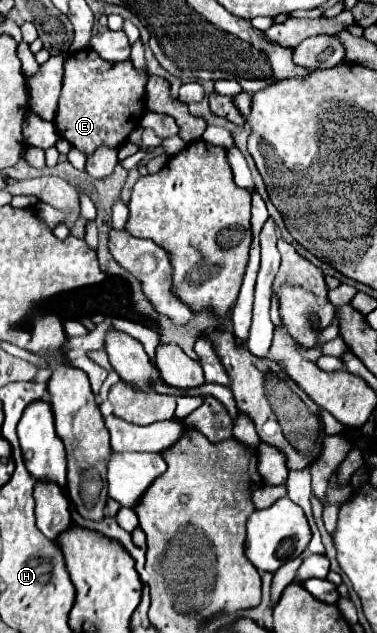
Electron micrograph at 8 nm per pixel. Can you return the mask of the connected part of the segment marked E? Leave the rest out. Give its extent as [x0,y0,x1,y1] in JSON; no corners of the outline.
[56,48,146,154]

